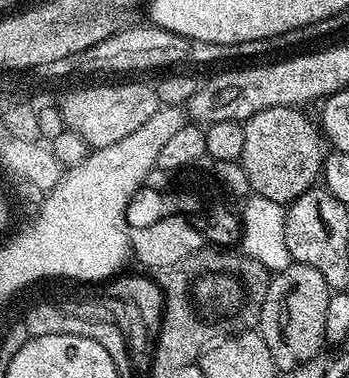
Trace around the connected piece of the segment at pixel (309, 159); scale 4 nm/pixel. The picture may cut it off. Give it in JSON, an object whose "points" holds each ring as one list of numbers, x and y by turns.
{"points":[[298,106,289,108,269,108,260,110,251,120,242,124,244,130,244,154,240,163,248,174,248,182,253,195,272,198,272,202,280,202,289,206,293,200,300,198,310,188,315,187,316,181,322,174,322,162,324,151,324,137,320,131,319,125,314,124,305,116,303,109]]}

